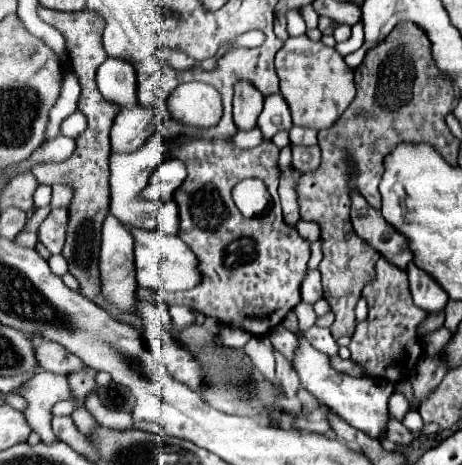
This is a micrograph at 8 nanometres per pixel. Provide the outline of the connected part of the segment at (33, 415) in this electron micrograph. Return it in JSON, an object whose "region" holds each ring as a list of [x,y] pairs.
{"region":[[[36,372],[28,382],[20,388],[20,396],[28,402],[24,410],[24,418],[34,432],[40,434],[44,442],[54,442],[56,436],[52,432],[52,406],[58,400],[74,400],[68,388],[66,376],[54,376],[50,372]]]}

